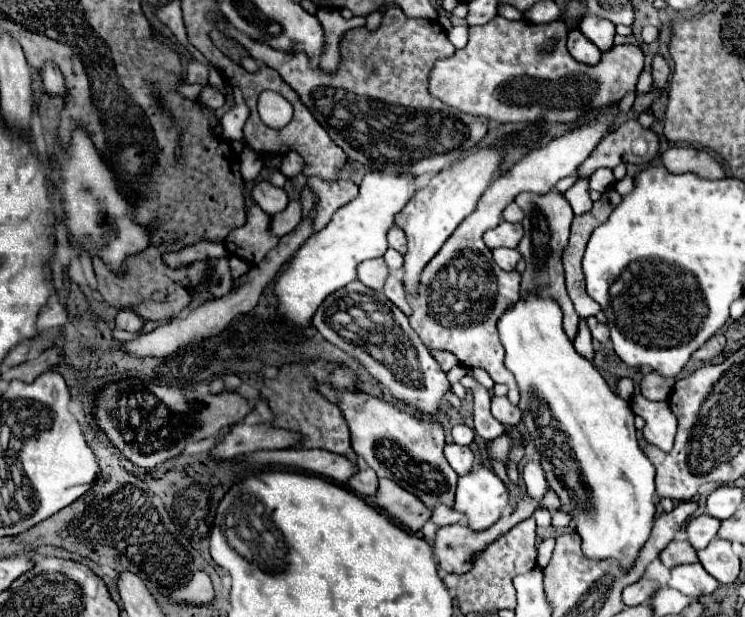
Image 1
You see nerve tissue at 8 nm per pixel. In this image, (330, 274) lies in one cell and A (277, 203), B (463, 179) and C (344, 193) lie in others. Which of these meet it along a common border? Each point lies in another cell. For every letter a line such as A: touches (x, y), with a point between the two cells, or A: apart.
A: apart
B: touches (404, 205)
C: touches (338, 209)

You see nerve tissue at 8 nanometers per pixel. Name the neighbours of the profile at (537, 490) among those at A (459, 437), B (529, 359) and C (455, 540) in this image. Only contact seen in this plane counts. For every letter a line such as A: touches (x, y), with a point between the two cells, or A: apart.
A: apart
B: touches (546, 479)
C: touches (531, 497)

